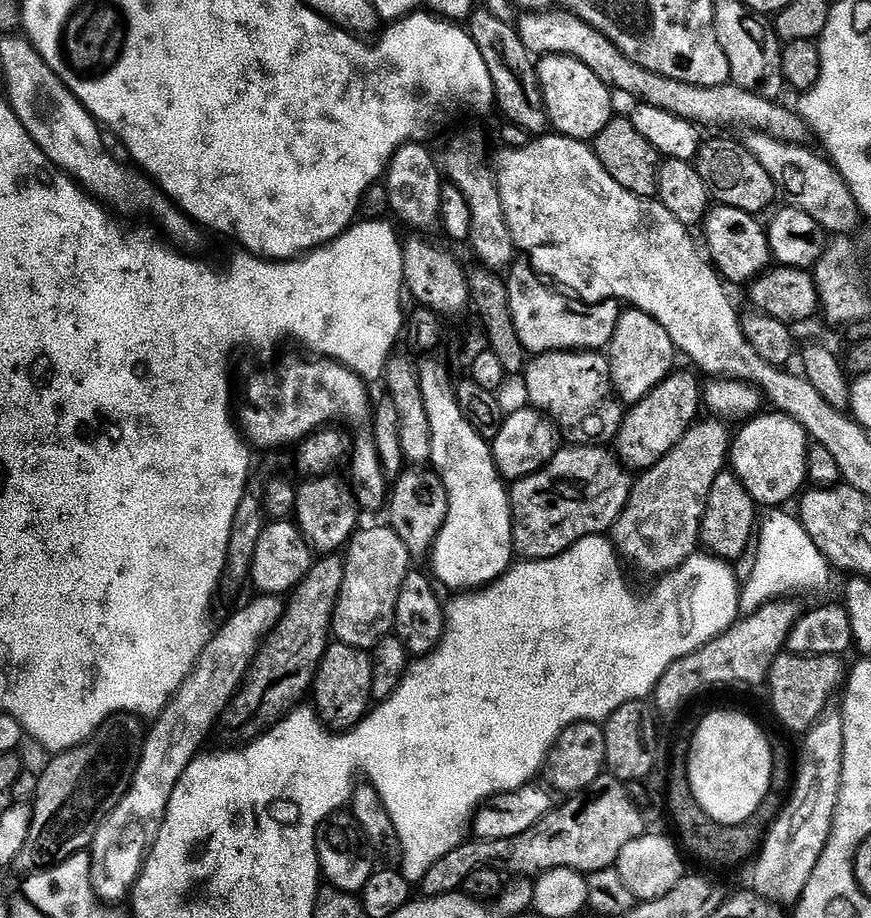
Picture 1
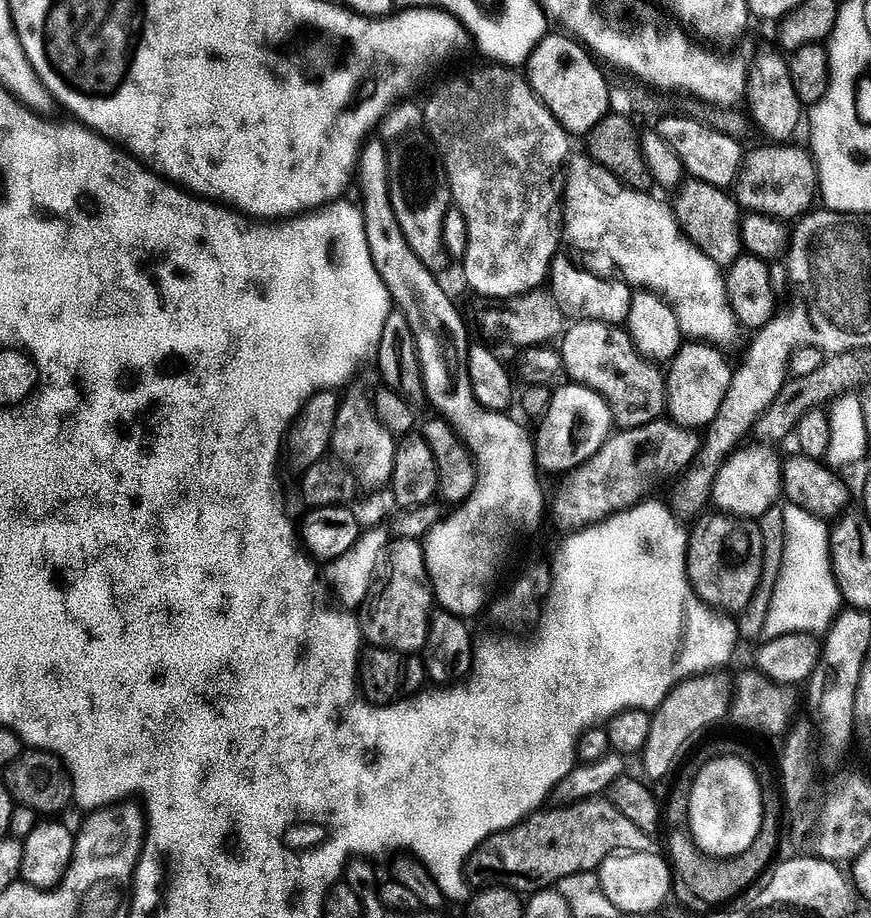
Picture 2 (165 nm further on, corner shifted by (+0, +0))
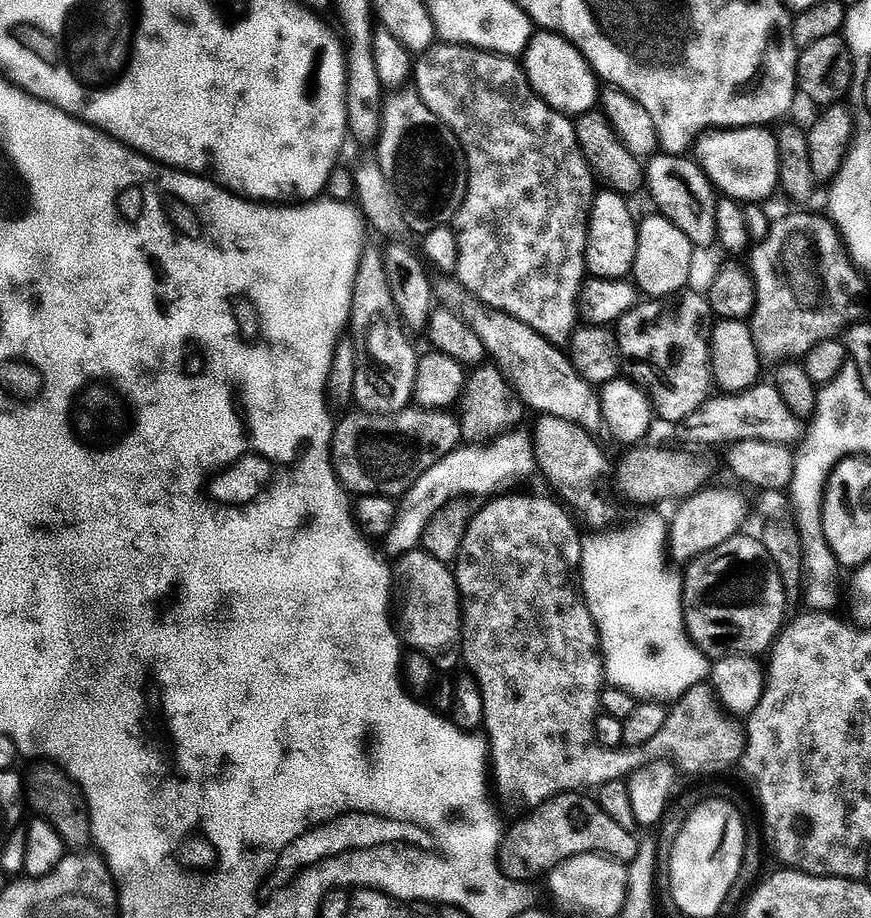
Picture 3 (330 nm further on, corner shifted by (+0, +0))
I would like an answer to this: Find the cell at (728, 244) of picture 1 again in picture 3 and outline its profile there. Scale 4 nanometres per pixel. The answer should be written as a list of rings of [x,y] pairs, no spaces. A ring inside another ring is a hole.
[[[657,154],[646,164],[646,188],[652,191],[652,200],[657,204],[659,215],[664,216],[696,248],[712,248],[717,243],[716,236],[716,202],[717,189],[711,180],[704,175],[704,169],[695,159],[689,160],[680,154]]]

